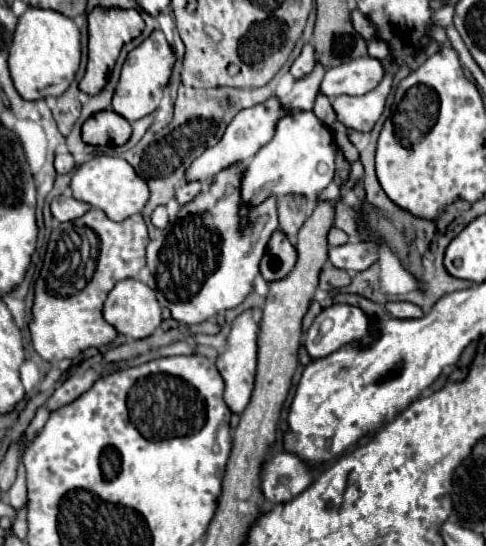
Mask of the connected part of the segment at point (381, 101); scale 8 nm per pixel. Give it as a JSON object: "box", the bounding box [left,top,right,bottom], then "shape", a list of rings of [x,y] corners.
{"box":[333,71,393,133],"shape":[[[387,71],[383,81],[373,91],[361,97],[349,97],[349,95],[335,97],[333,107],[337,119],[345,127],[357,129],[361,133],[369,133],[385,109],[385,101],[391,93],[391,83],[393,83],[393,75]]]}

